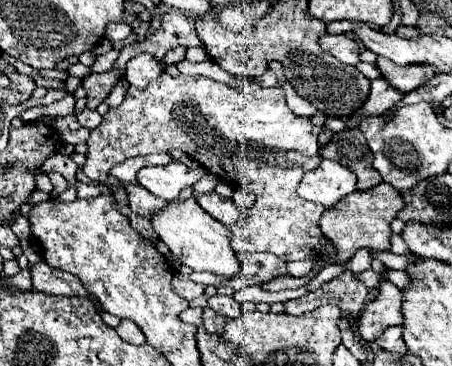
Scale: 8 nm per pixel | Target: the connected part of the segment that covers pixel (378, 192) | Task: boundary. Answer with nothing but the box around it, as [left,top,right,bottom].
[321,182,403,264]

